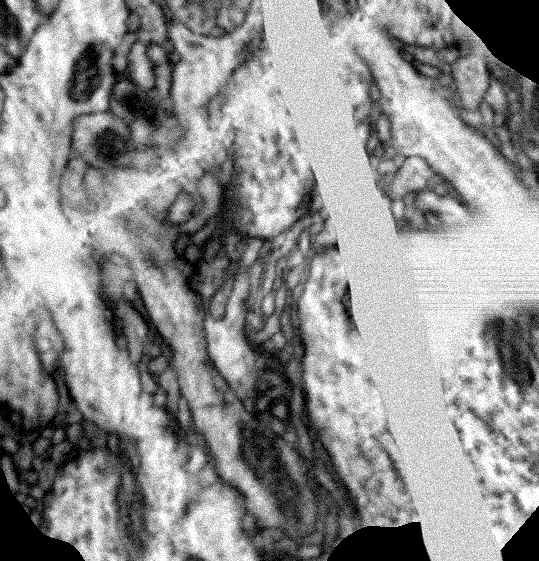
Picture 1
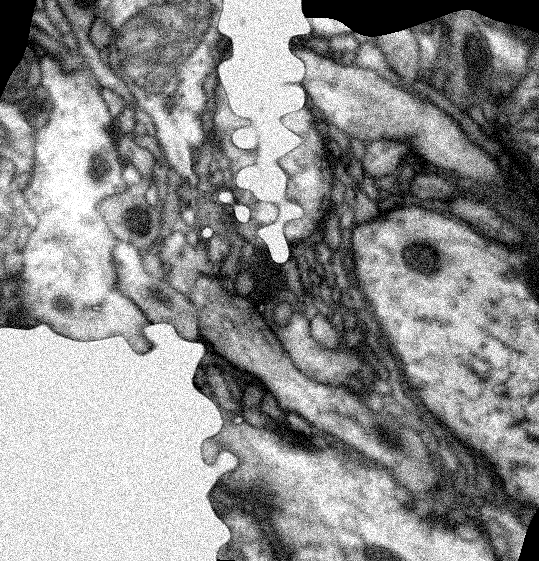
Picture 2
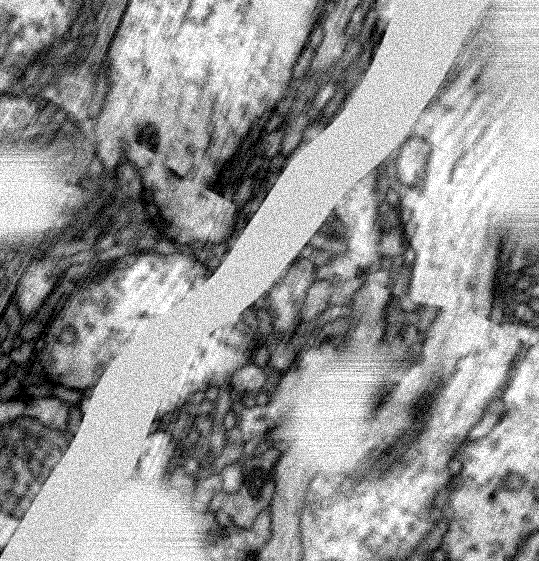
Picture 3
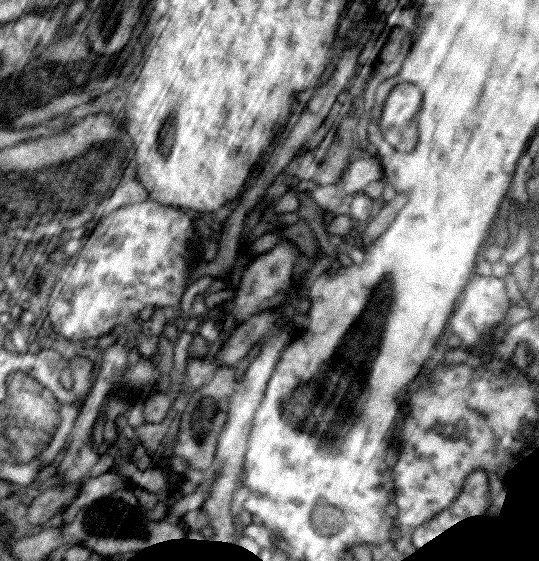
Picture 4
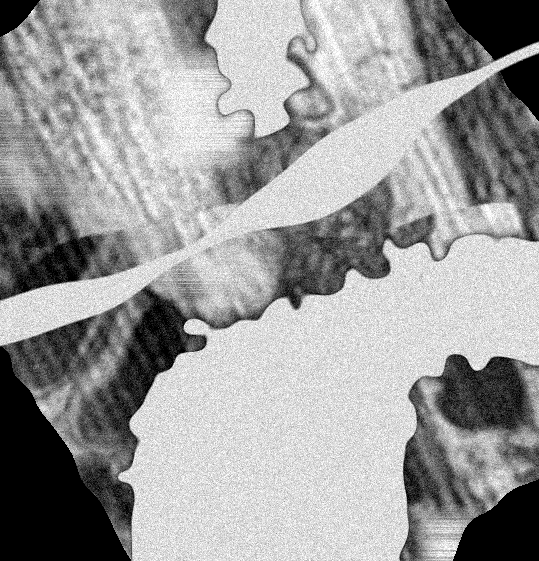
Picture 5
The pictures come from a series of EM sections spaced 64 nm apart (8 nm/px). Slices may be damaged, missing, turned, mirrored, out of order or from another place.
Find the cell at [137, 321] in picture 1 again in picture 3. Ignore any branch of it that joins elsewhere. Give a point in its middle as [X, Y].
[428, 315]

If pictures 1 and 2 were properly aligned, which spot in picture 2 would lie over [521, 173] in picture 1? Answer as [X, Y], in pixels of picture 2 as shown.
[471, 121]

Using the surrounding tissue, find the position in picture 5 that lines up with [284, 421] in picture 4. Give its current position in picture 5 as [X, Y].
[462, 423]

